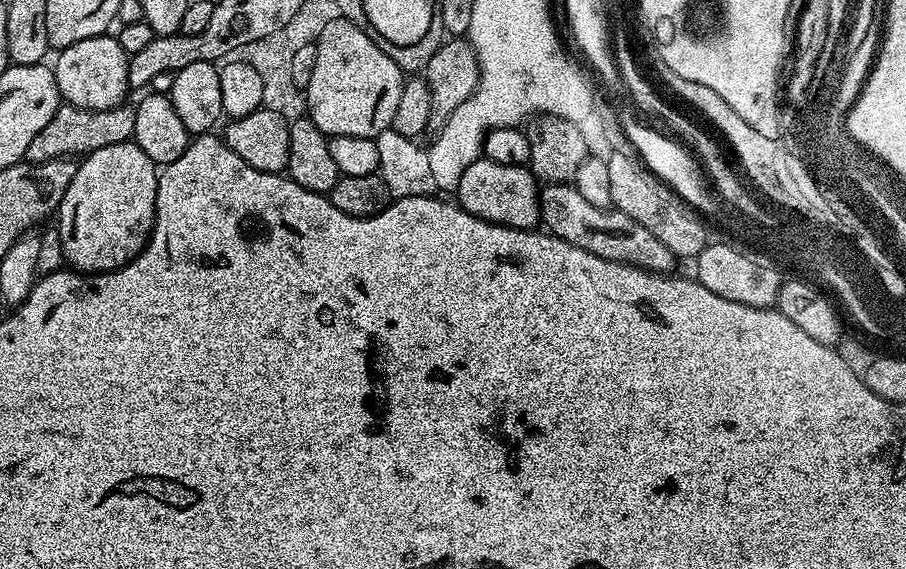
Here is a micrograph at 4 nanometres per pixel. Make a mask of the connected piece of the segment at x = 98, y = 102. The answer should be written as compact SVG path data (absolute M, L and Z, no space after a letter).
M105 34L74 42L74 46L59 49L54 63L58 90L63 103L86 110L110 110L125 103L128 86L128 56L116 41L115 35Z

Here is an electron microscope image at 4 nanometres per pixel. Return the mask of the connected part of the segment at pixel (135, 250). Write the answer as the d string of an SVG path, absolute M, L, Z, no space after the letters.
M134 142L102 146L77 163L74 182L58 209L58 231L64 259L85 274L113 272L144 249L156 223L158 166Z

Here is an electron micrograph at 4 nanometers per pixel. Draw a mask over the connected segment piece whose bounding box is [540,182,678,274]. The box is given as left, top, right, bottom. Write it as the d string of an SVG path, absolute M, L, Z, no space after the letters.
M568 182L563 184L545 183L540 190L540 218L543 227L553 236L562 238L590 254L598 254L598 258L606 258L610 262L632 264L647 272L671 273L678 258L642 222L634 222L634 218L626 218L626 214L615 210L605 210L586 202L582 194Z

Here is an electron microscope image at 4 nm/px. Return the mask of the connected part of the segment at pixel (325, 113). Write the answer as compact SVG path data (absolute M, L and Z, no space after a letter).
M339 18L327 22L314 41L318 58L306 89L306 116L329 138L375 138L392 126L394 110L398 110L405 73L400 73L395 58L387 56L385 49L361 28Z

